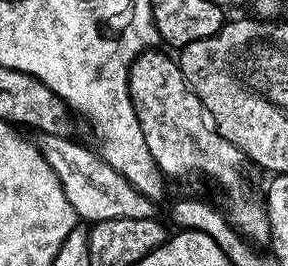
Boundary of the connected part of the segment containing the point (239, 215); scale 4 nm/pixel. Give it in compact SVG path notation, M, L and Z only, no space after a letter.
M152 47L144 49L143 52L135 56L135 61L129 71L129 95L135 108L137 119L141 123L141 131L145 135L145 147L149 147L149 155L155 161L155 166L164 178L171 177L191 177L194 173L200 173L203 177L208 177L211 181L223 185L227 192L226 216L231 224L255 247L266 246L269 242L269 219L262 200L259 201L251 194L249 186L243 182L243 165L245 158L239 148L229 139L225 139L213 128L205 116L203 104L199 97L192 91L191 86L183 77L179 69L178 60L167 53L158 53L158 48Z

